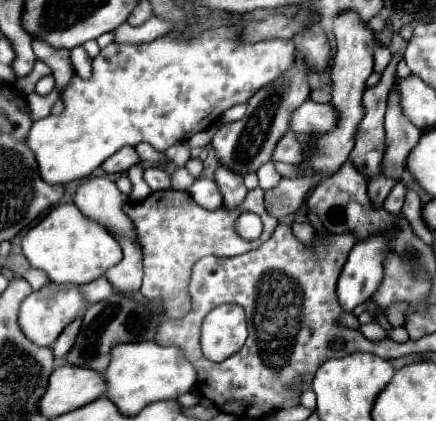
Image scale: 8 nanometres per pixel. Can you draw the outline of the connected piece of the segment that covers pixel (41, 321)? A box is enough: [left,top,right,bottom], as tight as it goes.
[19,284,89,346]

